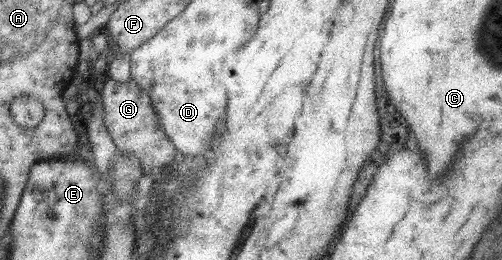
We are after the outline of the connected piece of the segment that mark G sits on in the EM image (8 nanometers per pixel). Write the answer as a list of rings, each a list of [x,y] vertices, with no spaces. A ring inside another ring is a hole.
[[[108,75],[100,96],[103,98],[105,125],[115,146],[124,155],[136,155],[142,163],[144,175],[152,173],[155,176],[160,174],[164,167],[172,166],[176,148],[161,128],[159,116],[147,90],[134,82],[116,82]]]

